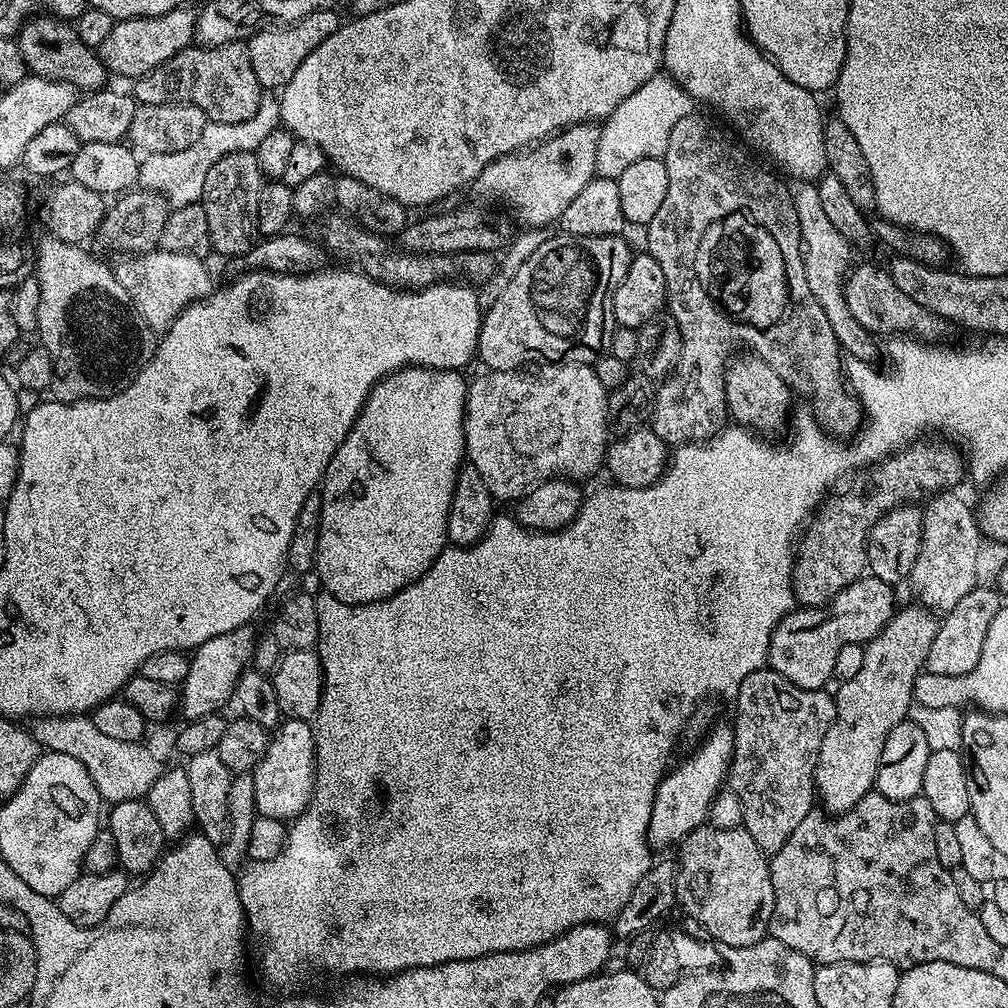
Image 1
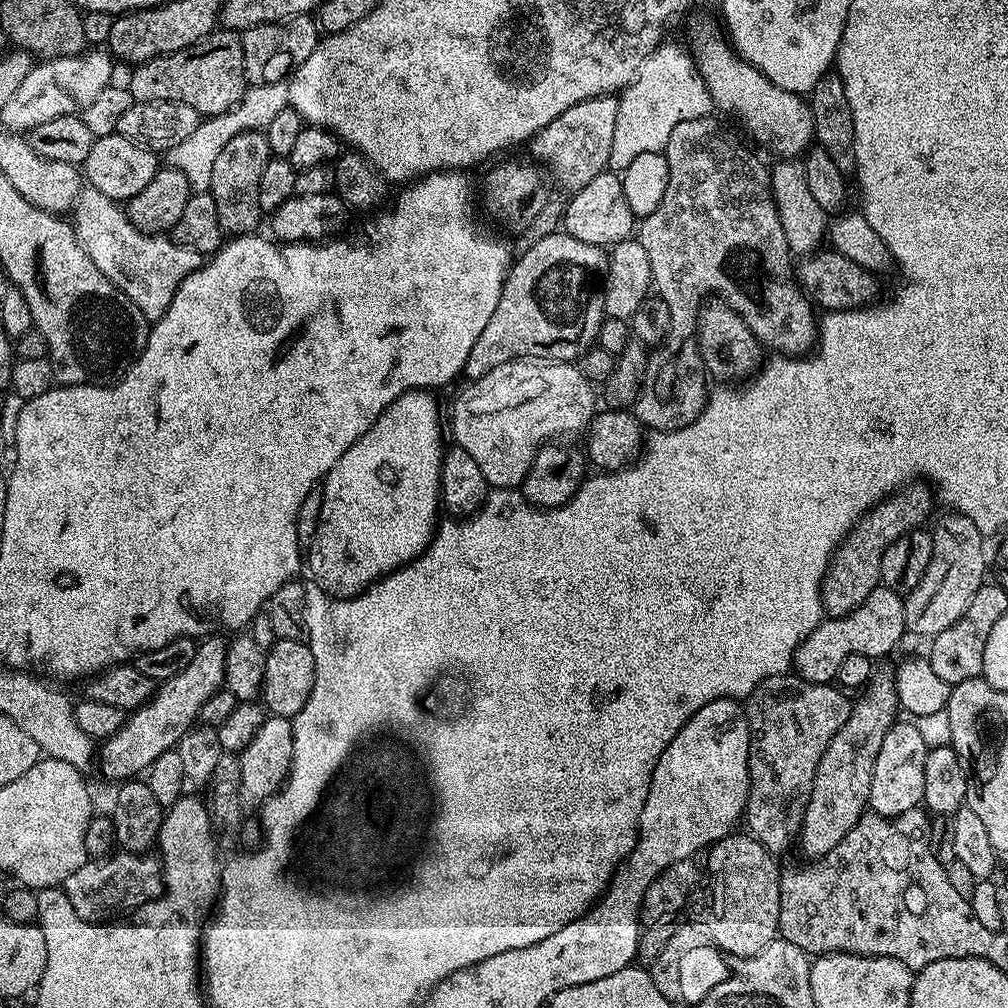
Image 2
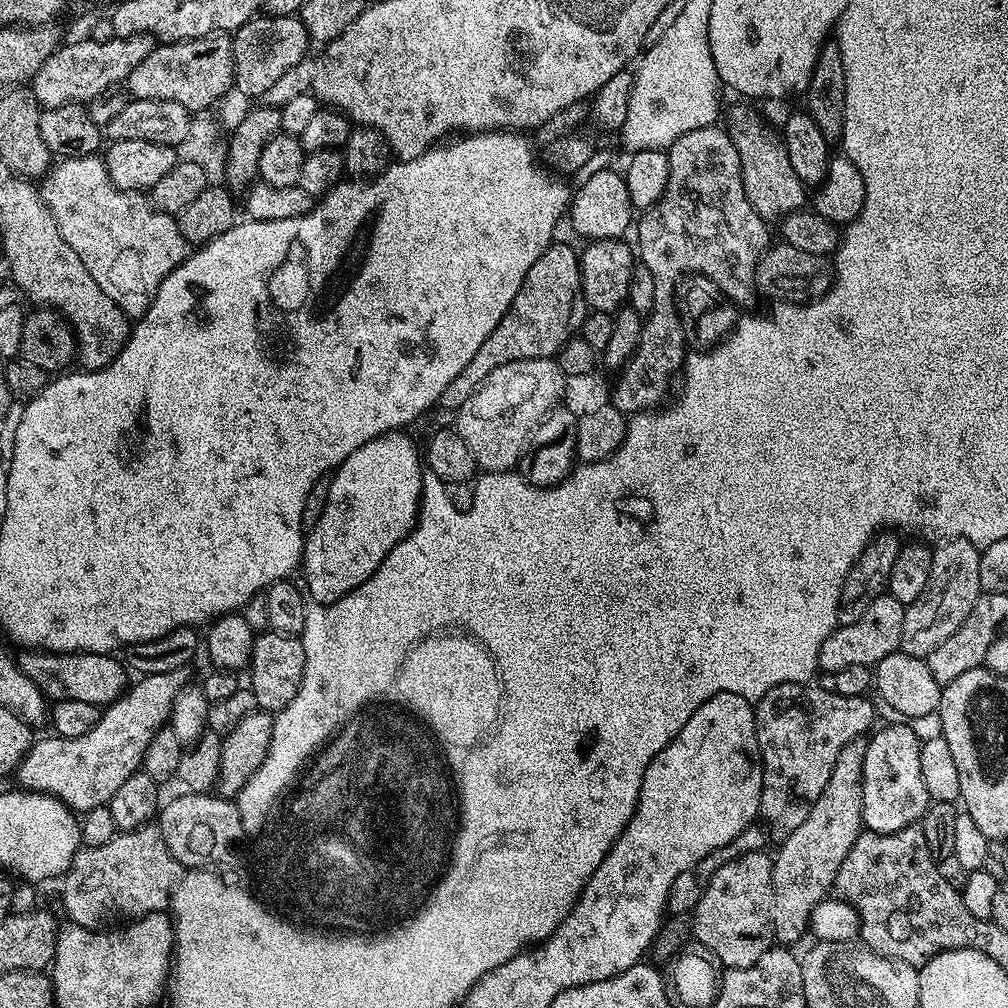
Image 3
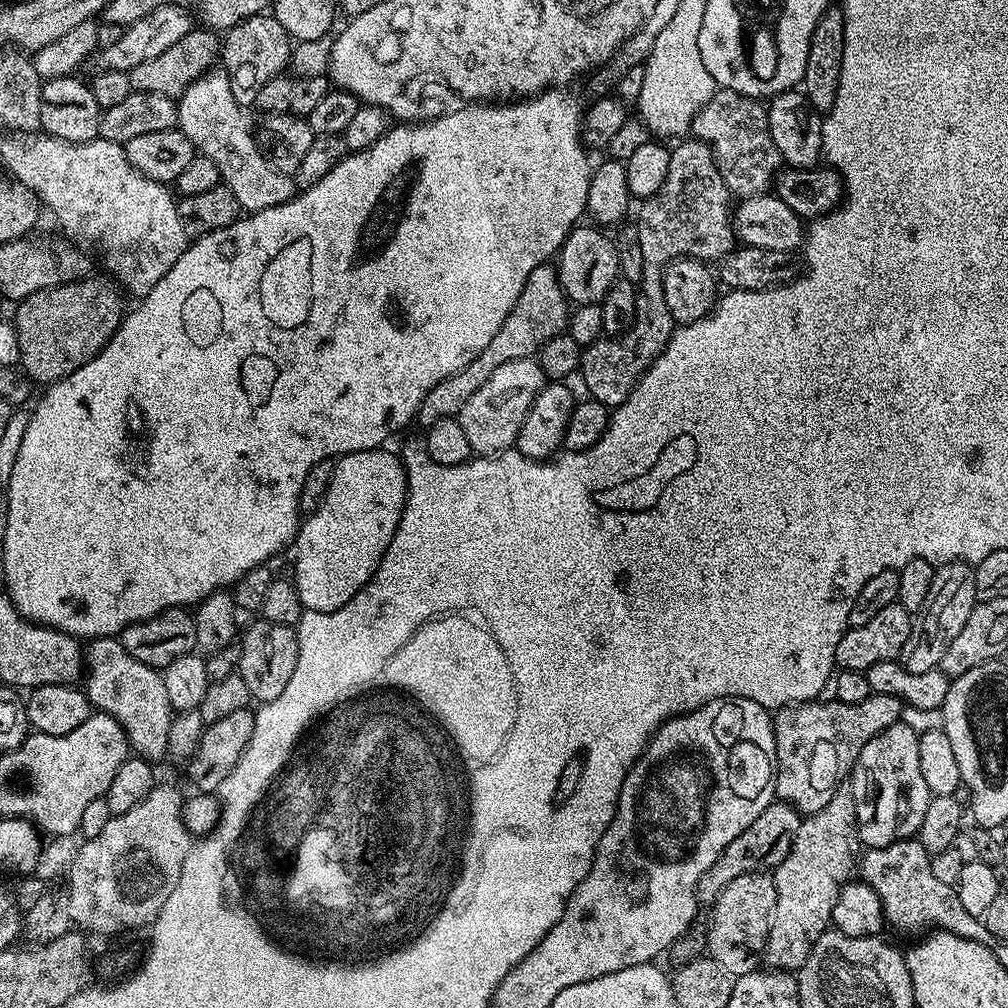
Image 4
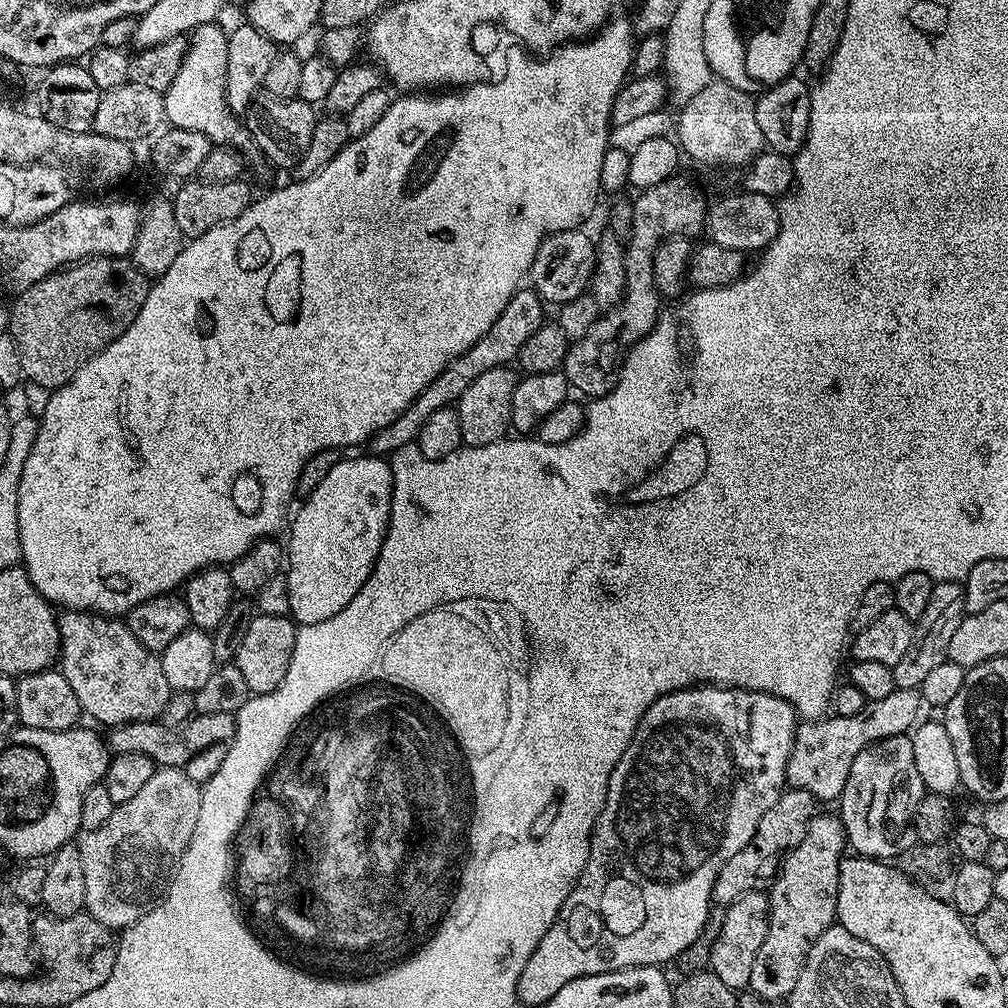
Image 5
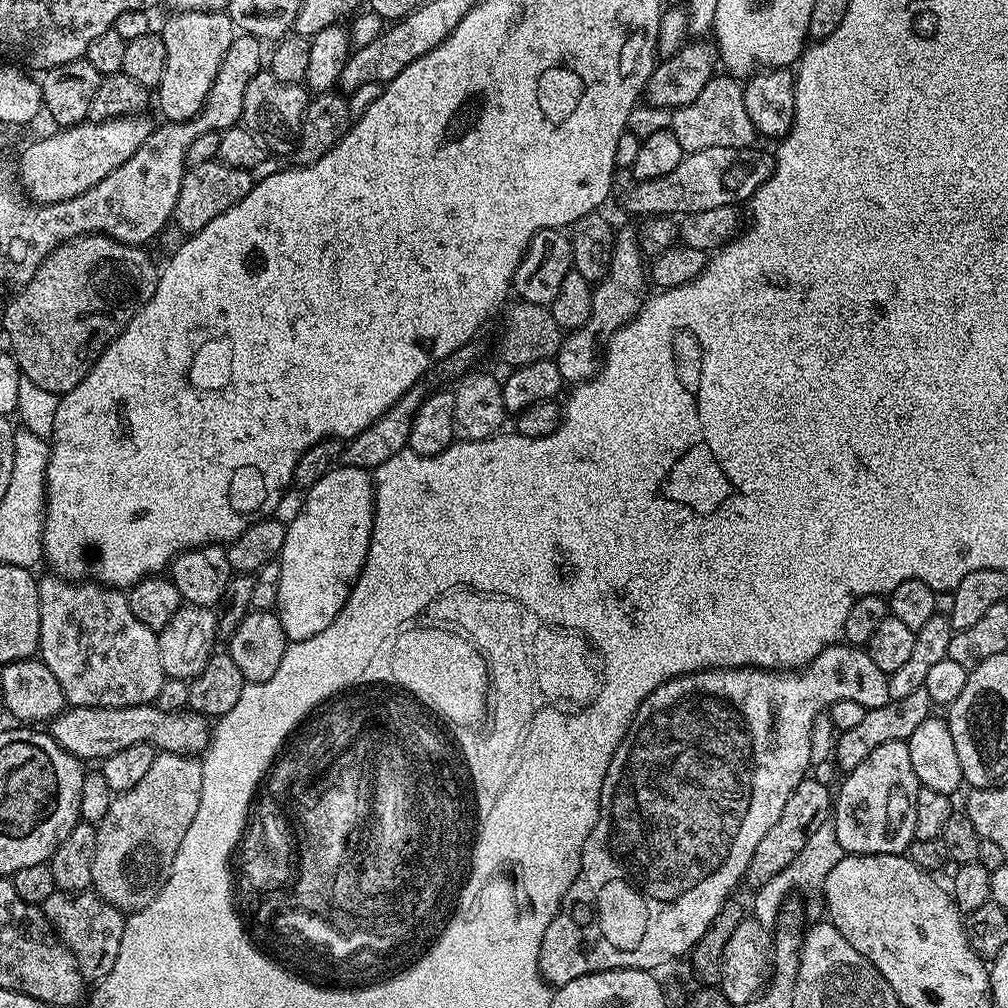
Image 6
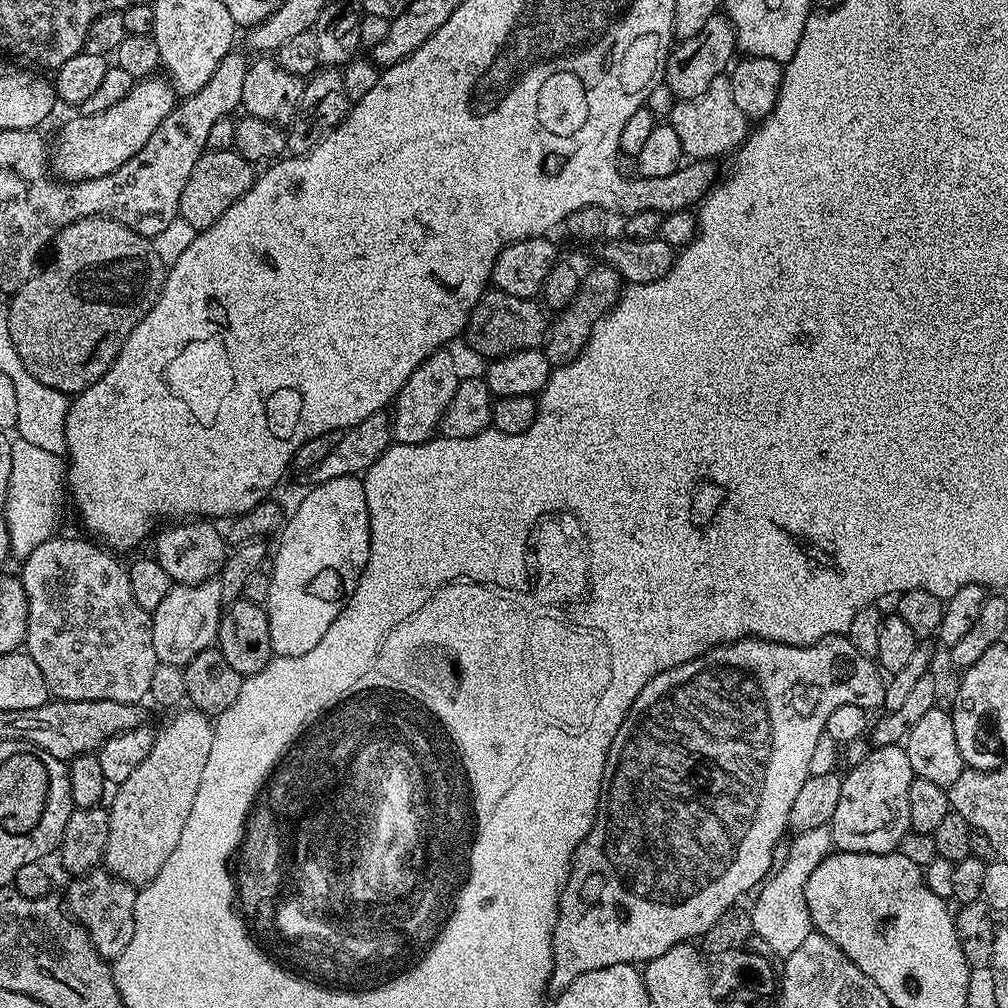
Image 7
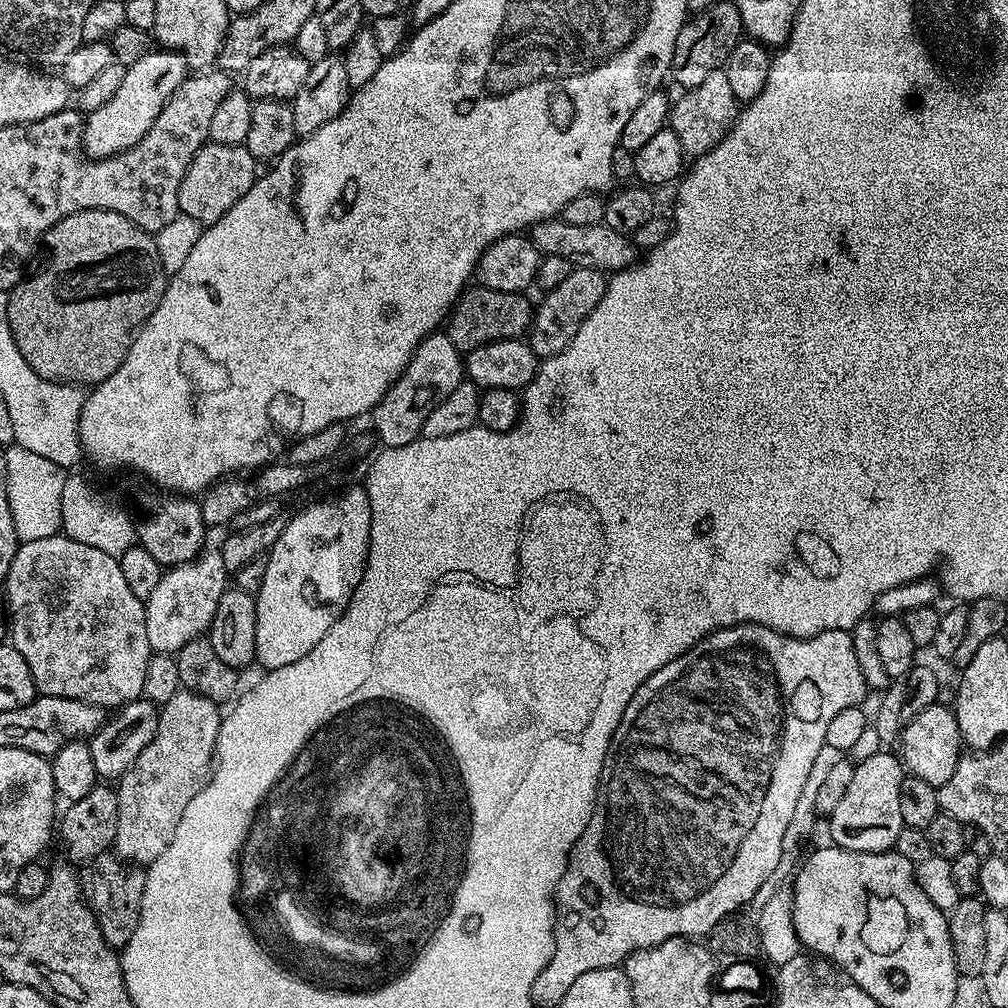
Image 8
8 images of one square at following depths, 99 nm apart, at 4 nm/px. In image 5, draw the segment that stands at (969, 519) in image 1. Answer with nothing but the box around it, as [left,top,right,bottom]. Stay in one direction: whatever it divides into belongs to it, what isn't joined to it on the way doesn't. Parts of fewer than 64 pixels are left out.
[891,580,965,689]

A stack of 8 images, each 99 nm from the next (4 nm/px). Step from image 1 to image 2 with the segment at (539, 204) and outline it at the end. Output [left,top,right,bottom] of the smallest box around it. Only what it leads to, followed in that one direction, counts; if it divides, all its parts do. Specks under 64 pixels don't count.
[528,95,619,194]

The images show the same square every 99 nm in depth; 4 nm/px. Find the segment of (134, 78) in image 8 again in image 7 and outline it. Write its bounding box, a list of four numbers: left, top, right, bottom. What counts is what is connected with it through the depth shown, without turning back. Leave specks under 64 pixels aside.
[50,78,178,182]

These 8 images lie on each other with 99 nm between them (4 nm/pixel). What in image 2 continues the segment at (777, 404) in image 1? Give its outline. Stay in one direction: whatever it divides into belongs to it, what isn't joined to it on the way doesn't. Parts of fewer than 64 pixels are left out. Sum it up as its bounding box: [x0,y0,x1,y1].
[696,298,762,382]

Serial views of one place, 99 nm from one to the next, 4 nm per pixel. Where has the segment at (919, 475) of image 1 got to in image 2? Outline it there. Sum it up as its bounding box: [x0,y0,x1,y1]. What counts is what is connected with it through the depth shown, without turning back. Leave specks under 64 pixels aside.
[820,482,934,617]

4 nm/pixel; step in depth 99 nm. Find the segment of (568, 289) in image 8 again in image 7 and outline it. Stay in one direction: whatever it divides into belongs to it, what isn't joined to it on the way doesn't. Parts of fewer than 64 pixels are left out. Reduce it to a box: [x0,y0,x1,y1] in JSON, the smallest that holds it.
[542,267,622,366]

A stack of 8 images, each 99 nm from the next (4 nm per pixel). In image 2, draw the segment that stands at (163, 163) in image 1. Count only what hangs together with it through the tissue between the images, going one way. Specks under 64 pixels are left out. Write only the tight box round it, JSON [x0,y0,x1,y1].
[167,80,290,192]

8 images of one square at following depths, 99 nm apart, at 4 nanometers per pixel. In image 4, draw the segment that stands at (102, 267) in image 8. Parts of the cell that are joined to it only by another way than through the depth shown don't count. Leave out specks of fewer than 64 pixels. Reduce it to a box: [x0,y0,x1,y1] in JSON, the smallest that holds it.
[14,275,126,385]

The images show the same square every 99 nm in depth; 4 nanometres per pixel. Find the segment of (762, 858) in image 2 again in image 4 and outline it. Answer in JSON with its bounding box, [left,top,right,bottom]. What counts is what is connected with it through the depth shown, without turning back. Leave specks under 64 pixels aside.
[706,871,776,978]

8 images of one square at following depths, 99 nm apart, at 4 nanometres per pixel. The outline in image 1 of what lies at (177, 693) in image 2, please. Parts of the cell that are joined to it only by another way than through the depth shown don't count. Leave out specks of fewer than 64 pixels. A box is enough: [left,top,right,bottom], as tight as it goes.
[178,627,257,721]

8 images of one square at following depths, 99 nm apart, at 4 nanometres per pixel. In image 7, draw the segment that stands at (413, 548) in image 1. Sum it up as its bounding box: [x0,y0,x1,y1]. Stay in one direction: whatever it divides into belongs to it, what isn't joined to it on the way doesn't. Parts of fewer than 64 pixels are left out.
[266,476,370,656]

